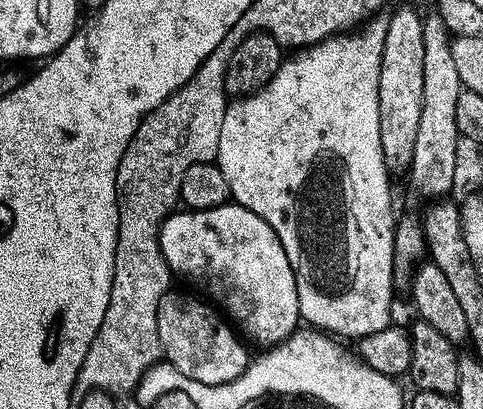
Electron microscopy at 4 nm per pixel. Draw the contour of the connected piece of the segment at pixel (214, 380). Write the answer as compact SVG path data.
M176 290L162 298L162 306L158 306L158 334L161 335L163 359L186 374L186 378L202 382L202 386L226 386L246 374L250 363L249 345L241 339L237 329L208 304L192 296L179 296Z

